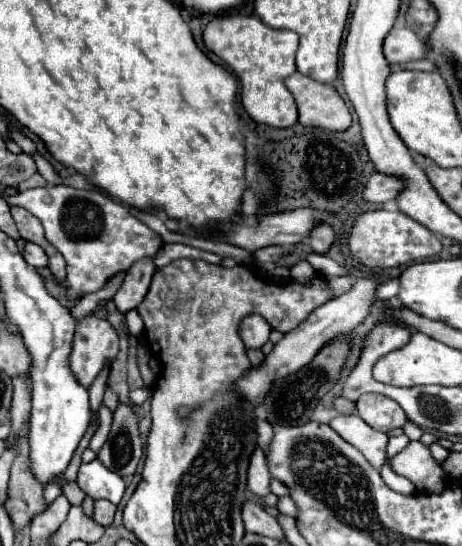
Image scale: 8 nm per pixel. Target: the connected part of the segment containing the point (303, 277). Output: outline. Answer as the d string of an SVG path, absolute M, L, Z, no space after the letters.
M300 261L300 263L296 263L290 271L292 271L292 279L294 279L294 281L300 281L300 283L310 281L312 275L316 275L314 267L312 267L308 261Z

